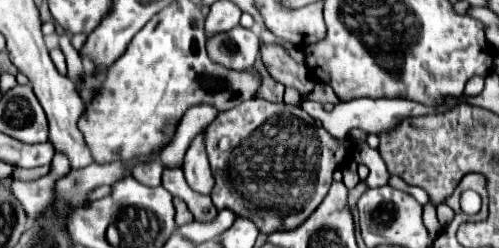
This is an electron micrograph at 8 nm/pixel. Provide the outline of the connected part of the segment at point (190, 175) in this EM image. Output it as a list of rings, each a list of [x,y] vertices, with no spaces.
[[[198,135],[192,143],[190,149],[186,151],[186,159],[184,159],[184,175],[186,181],[190,185],[192,191],[202,193],[202,195],[210,195],[214,189],[214,175],[206,157],[206,151],[202,149],[202,135]]]

